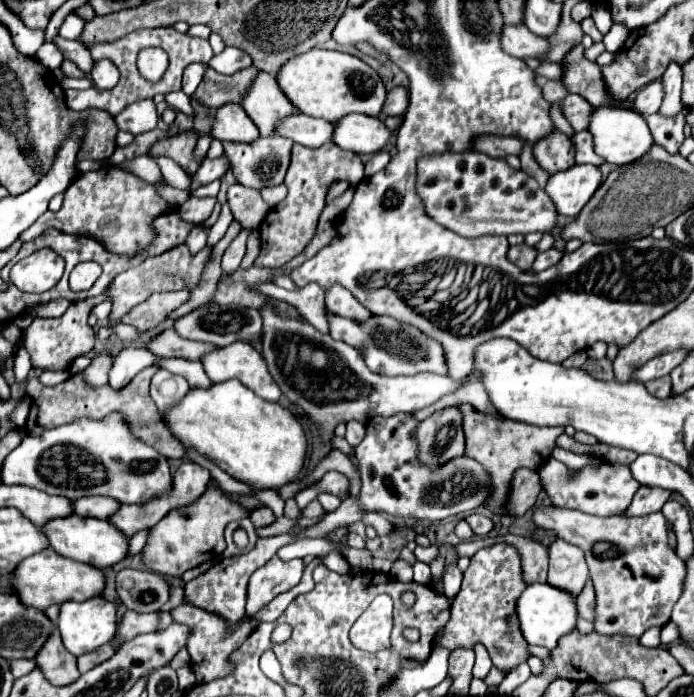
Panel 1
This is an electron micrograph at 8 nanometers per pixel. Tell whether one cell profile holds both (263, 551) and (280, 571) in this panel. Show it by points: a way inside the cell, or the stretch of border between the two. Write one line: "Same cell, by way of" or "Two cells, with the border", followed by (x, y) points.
Two cells, with the border (247, 616), (245, 605), (250, 576), (277, 555)

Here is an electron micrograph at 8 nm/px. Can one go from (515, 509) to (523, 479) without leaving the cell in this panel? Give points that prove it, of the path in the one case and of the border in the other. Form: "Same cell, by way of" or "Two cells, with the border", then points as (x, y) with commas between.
Same cell, by way of (523, 494)

